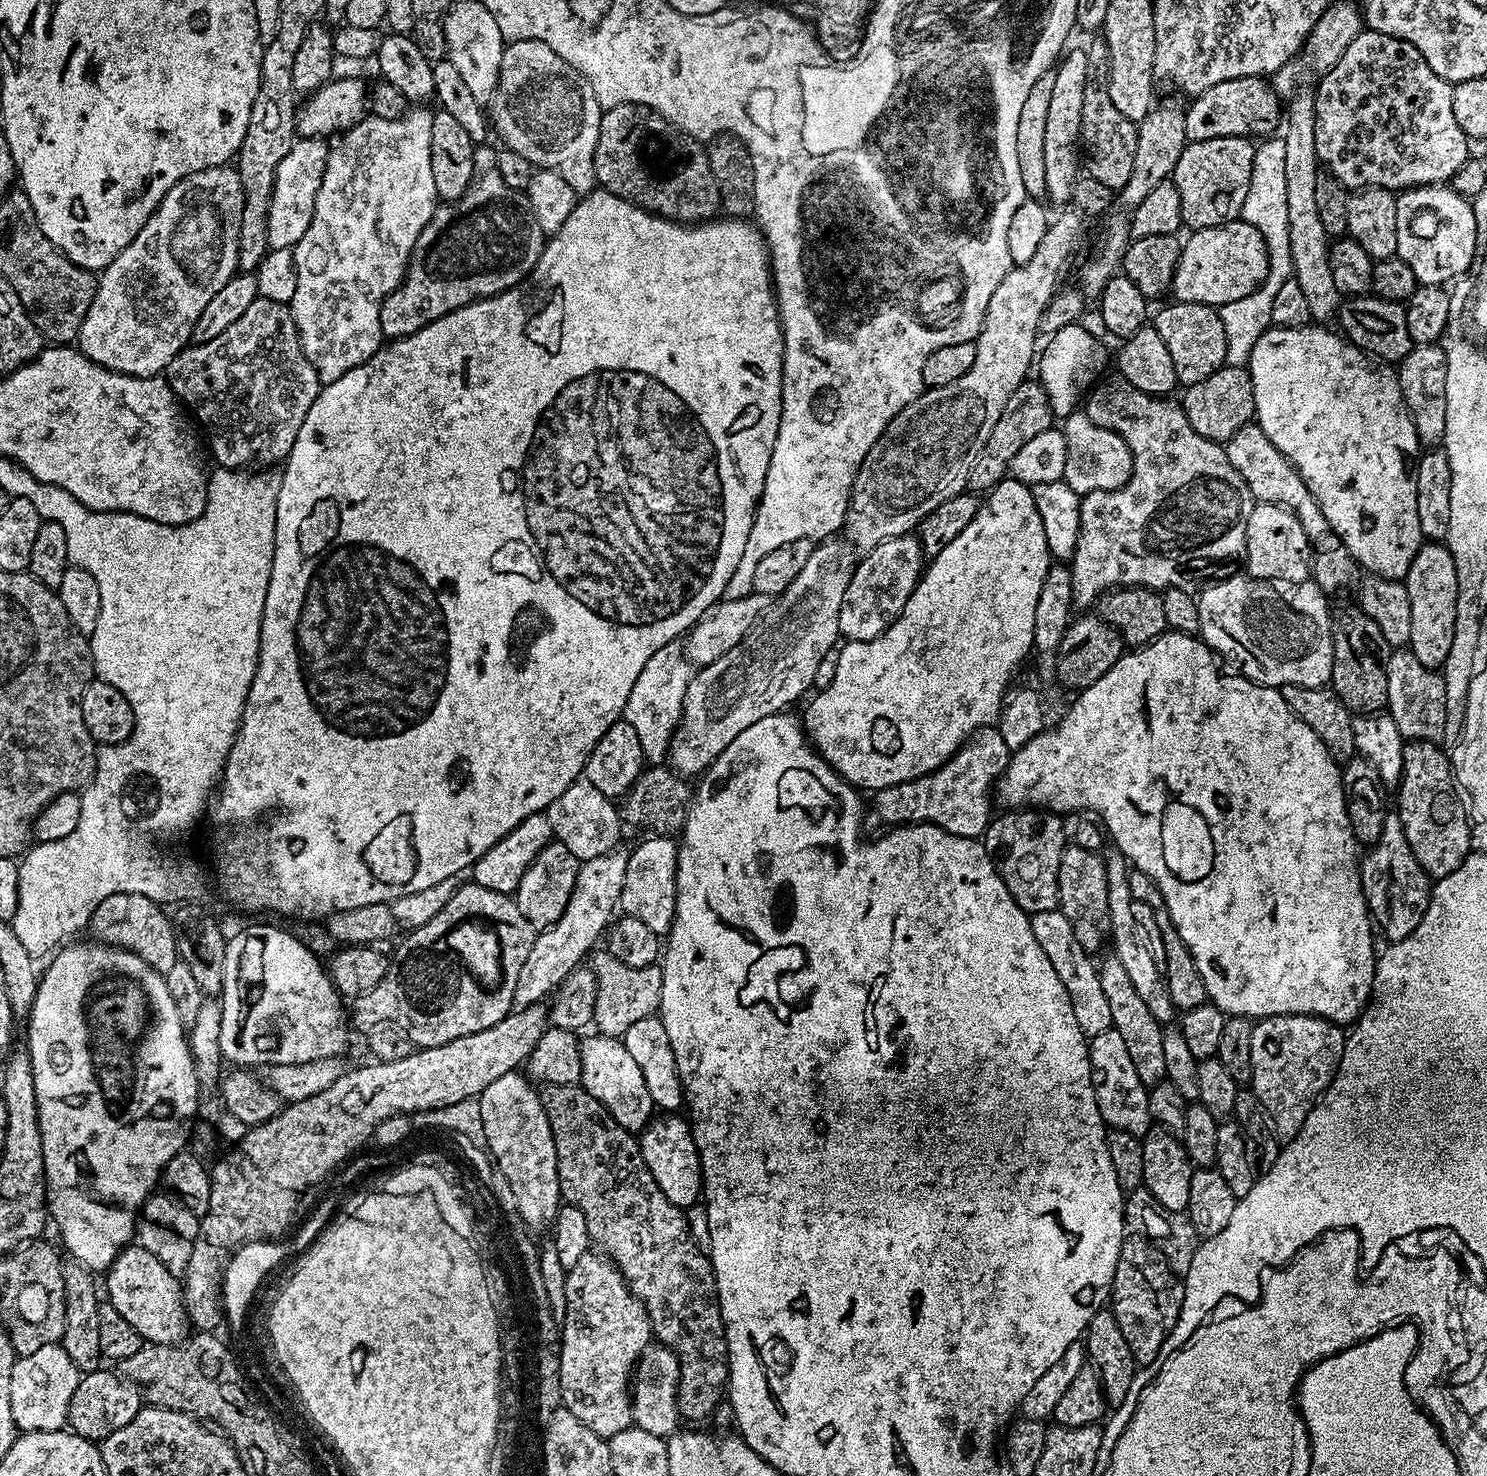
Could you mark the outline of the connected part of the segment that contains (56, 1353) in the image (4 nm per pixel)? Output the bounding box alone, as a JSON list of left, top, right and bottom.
[10,1343,81,1432]

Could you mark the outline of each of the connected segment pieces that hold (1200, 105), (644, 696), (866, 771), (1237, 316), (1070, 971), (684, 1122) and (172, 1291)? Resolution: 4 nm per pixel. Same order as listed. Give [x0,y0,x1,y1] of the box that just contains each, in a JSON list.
[[1185,76,1277,142],[623,643,694,762],[802,478,1050,790],[1219,143,1293,365],[1030,907,1111,1037],[638,1114,704,1210],[106,1246,190,1344]]

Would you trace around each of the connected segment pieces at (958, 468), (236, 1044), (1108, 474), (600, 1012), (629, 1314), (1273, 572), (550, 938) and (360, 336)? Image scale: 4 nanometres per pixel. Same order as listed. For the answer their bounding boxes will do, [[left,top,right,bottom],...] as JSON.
[[846,210,1085,553],[219,924,349,1066],[1062,410,1132,498],[590,950,664,1037],[559,1250,653,1438],[1243,503,1312,584],[512,850,628,1008],[290,106,438,385]]

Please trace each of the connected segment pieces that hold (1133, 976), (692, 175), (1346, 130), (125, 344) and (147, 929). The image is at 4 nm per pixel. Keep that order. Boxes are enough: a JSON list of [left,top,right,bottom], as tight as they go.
[[1106,850,1178,1026],[594,104,722,222],[1314,30,1470,190],[78,166,244,376],[90,894,180,973]]

